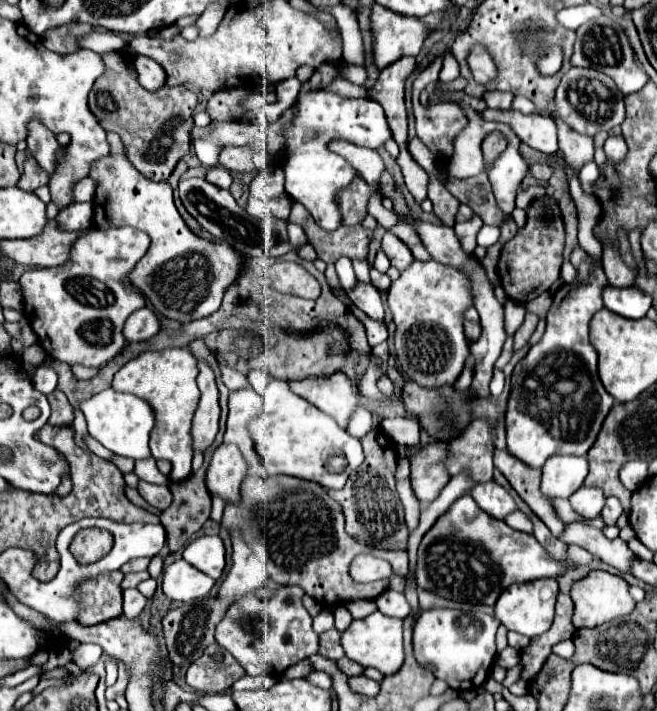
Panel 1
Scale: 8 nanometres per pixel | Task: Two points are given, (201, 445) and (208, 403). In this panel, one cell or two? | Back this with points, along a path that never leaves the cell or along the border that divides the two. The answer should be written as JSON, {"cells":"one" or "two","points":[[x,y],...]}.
{"cells":"one","points":[[205,424]]}

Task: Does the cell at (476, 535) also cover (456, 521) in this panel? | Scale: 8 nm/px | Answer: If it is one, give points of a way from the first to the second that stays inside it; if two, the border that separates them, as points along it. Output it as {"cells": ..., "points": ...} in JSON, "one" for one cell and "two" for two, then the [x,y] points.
{"cells":"one","points":[[466,529]]}

